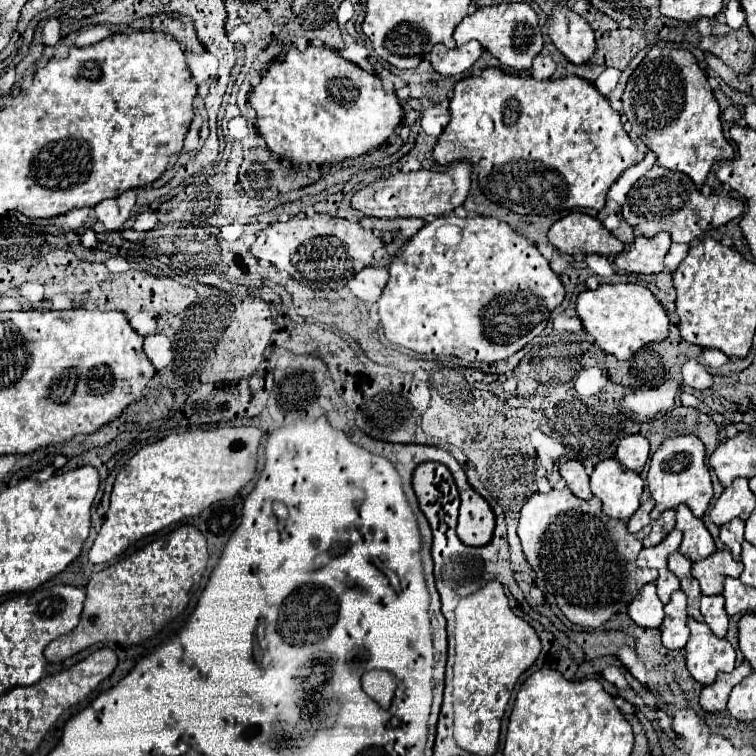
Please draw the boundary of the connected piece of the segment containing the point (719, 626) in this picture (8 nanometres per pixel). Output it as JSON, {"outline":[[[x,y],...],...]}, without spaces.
{"outline":[[[702,596],[700,612],[710,626],[710,630],[722,638],[728,630],[728,614],[724,610],[724,596]]]}

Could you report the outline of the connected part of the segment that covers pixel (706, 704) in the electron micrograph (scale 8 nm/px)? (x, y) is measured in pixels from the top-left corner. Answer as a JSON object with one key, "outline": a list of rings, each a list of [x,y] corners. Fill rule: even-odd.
{"outline":[[[740,664],[736,666],[730,674],[718,674],[716,682],[710,686],[704,686],[700,692],[700,706],[706,712],[720,712],[726,710],[726,702],[728,702],[728,694],[730,690],[744,680],[748,674],[752,672],[750,664]]]}

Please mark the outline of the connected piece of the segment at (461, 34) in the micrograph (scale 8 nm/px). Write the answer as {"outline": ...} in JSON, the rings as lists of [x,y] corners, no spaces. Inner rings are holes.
{"outline":[[[508,2],[496,6],[482,6],[474,14],[466,16],[454,30],[456,46],[462,46],[470,40],[478,40],[492,56],[496,56],[504,66],[516,70],[528,70],[532,60],[542,50],[542,30],[538,26],[536,12],[524,2]]]}

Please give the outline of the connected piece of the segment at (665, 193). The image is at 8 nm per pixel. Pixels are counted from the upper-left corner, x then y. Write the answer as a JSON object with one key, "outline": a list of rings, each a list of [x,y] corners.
{"outline":[[[654,166],[648,170],[642,180],[638,180],[626,198],[626,204],[622,206],[624,220],[634,228],[636,234],[642,236],[656,236],[658,232],[666,230],[672,234],[672,242],[692,242],[694,238],[702,236],[706,230],[718,228],[732,218],[738,218],[744,212],[742,200],[734,200],[728,196],[718,196],[718,200],[704,198],[692,180],[682,172],[672,172],[660,166]]]}

